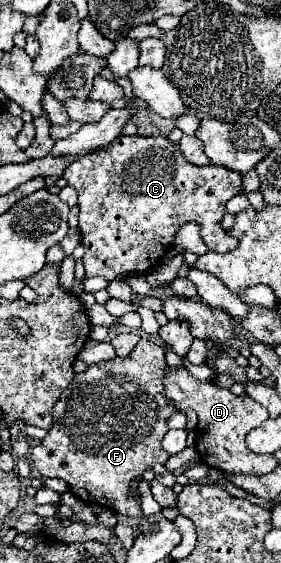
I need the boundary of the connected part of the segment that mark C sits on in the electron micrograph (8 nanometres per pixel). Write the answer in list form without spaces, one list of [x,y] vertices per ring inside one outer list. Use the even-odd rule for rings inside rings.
[[[119,135],[119,139],[115,139],[115,143],[111,143],[107,149],[83,155],[73,161],[65,169],[65,179],[77,189],[79,195],[79,231],[81,243],[85,247],[83,265],[87,277],[101,275],[107,281],[115,281],[123,273],[149,273],[155,263],[159,263],[165,249],[173,245],[179,227],[185,223],[195,223],[199,227],[199,235],[209,251],[227,253],[237,247],[237,239],[221,227],[221,217],[225,215],[225,203],[241,193],[243,175],[239,175],[239,171],[227,171],[227,167],[213,167],[211,163],[195,167],[183,159],[179,143],[173,143],[167,137]]]

